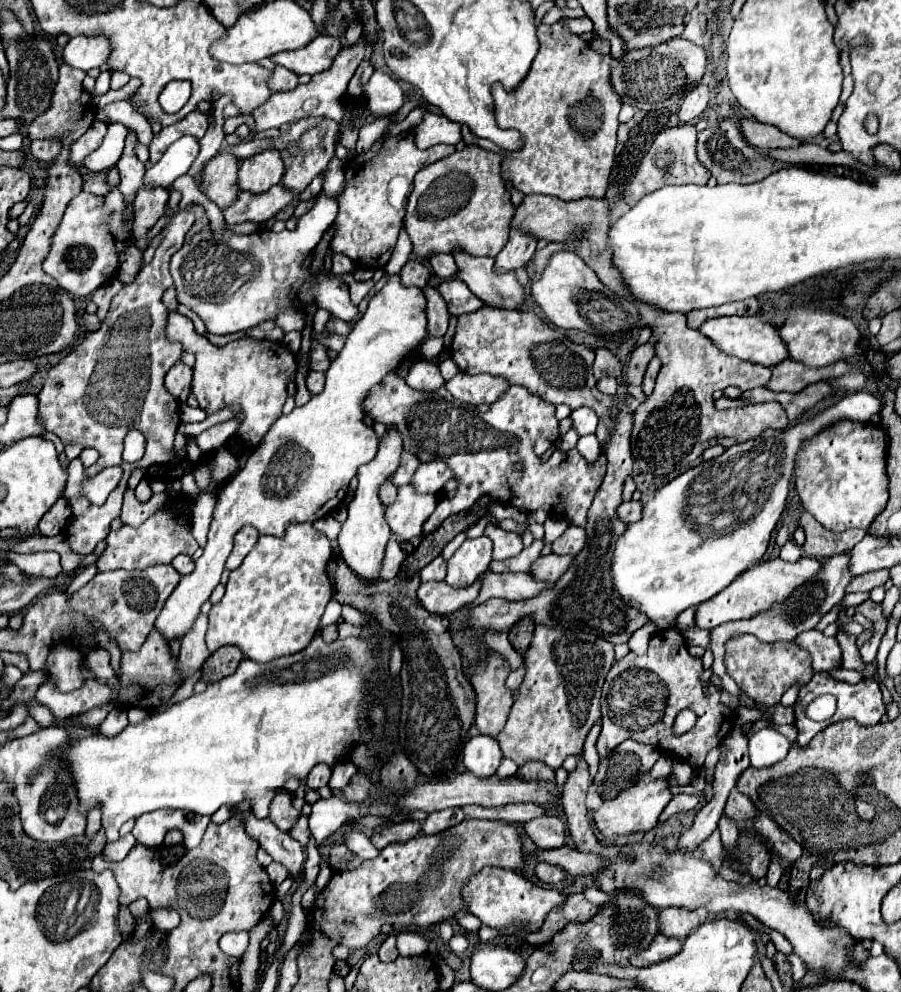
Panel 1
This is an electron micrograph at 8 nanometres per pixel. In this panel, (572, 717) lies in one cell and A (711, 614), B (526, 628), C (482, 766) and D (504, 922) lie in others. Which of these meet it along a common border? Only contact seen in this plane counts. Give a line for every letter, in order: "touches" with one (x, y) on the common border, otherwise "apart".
A: apart
B: touches (531, 639)
C: touches (500, 748)
D: apart

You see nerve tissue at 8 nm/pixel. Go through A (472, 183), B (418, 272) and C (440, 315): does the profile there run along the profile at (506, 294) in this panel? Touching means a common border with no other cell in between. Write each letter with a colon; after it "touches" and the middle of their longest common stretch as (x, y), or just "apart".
A: touches (471, 255)
B: apart
C: apart

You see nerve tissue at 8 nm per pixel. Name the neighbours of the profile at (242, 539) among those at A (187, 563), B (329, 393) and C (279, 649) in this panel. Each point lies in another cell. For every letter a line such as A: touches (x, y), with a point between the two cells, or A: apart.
A: apart
B: touches (233, 540)
C: touches (246, 554)

